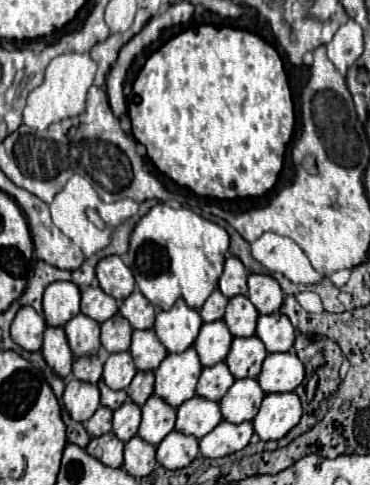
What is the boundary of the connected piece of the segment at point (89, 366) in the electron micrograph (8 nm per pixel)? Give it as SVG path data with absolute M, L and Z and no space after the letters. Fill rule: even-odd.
M79 357L73 361L73 375L85 383L99 383L103 373L103 357Z

